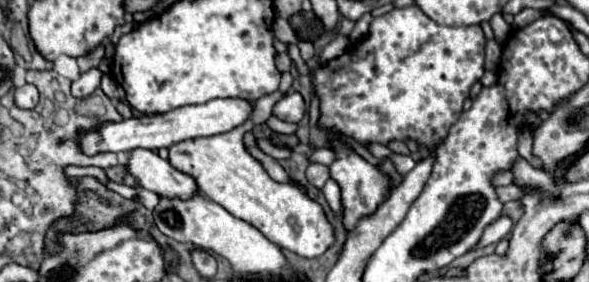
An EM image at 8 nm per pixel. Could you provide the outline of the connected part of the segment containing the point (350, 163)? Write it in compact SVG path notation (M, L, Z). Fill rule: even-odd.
M332 138L328 142L328 148L334 150L334 154L336 154L336 160L330 166L330 176L342 188L344 226L348 230L352 230L362 216L372 214L378 208L378 204L382 204L388 198L388 178L376 168L377 165L380 165L384 161L384 158L374 158L364 146L352 138L345 138L344 140L342 138ZM372 164L375 166L372 166Z

